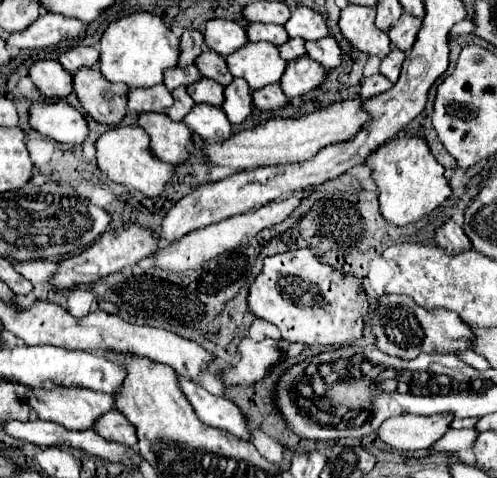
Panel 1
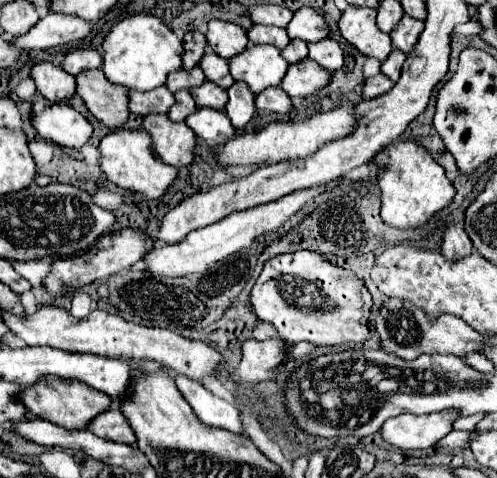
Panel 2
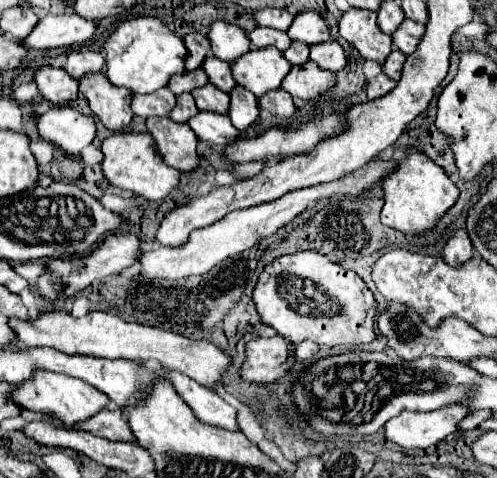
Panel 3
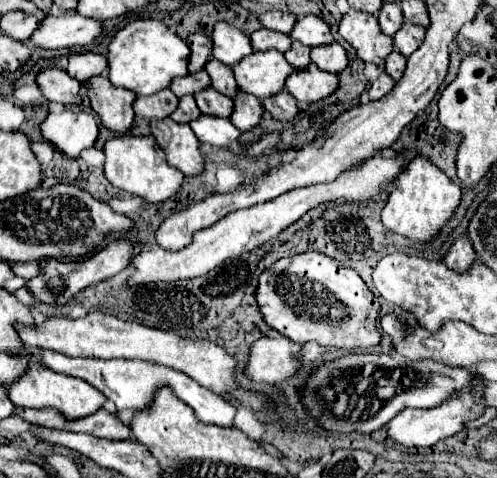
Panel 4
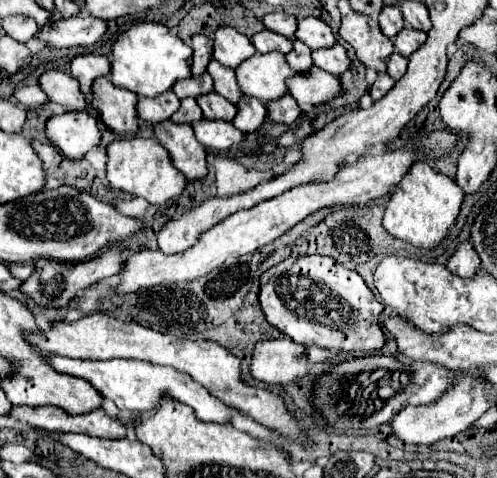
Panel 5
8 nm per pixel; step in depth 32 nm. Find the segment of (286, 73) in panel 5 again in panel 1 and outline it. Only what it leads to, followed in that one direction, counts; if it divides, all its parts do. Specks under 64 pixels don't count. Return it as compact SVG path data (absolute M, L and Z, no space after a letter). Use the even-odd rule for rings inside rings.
M246 44L240 52L234 52L226 58L228 70L234 78L244 78L248 86L260 90L268 84L278 84L284 70L286 60L280 58L278 48L274 44Z

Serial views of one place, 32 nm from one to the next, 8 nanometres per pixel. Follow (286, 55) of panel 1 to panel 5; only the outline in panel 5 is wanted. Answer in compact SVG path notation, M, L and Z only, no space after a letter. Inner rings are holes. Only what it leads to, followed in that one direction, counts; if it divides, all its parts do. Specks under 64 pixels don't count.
M296 40L296 42L294 42L294 50L286 56L290 68L292 68L294 72L298 72L298 74L308 72L308 70L312 68L310 52L312 52L312 50L310 50L306 44L300 44L300 40Z

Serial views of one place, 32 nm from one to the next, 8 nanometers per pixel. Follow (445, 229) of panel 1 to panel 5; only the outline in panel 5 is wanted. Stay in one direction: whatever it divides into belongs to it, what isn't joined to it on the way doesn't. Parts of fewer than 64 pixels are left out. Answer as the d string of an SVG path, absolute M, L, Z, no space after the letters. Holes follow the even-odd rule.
M470 242L458 244L458 252L448 260L448 270L456 276L474 278L480 272L480 258Z

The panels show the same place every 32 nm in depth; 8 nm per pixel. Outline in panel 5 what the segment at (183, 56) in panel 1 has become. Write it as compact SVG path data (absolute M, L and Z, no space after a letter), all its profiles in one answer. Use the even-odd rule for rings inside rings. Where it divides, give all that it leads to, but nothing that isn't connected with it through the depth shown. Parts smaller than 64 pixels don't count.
M194 36L192 38L192 48L194 48L194 64L192 64L192 74L200 76L206 72L208 62L212 60L212 52L214 52L214 42L212 38L206 36Z

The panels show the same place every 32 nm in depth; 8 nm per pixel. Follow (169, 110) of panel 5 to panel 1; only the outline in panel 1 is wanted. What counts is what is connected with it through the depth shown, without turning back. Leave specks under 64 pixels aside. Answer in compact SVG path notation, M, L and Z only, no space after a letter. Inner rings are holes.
M164 84L156 88L132 88L128 94L128 108L132 112L164 112L172 104L174 98Z

